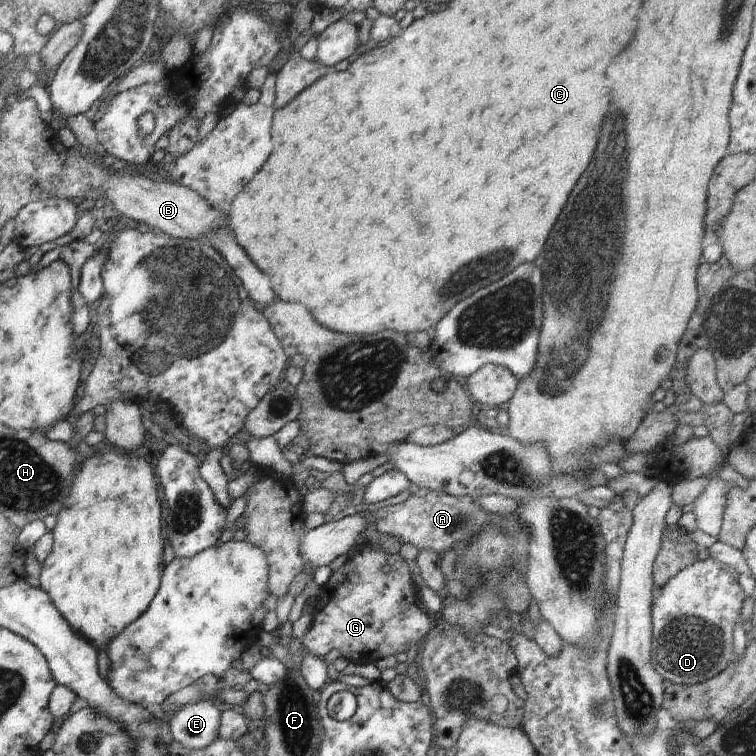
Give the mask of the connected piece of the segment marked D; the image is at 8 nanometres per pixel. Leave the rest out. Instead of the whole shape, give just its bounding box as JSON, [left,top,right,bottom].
[652,558,748,685]

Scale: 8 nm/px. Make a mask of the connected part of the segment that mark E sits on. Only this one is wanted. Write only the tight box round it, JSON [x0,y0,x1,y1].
[169,700,222,750]

